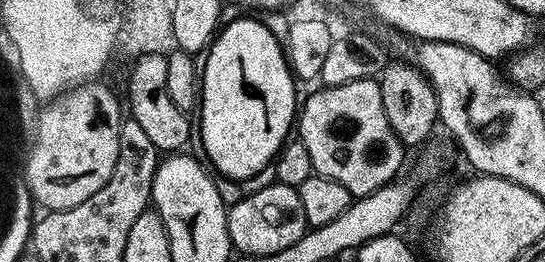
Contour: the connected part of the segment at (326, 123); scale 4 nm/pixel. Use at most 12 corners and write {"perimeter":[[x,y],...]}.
{"perimeter":[[379,83],[320,86],[298,112],[313,173],[354,198],[396,180],[406,145]]}

